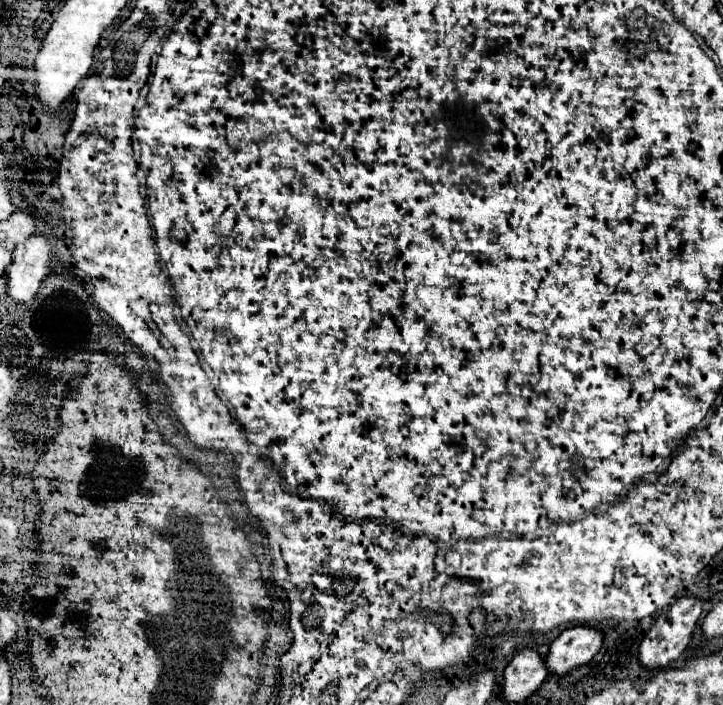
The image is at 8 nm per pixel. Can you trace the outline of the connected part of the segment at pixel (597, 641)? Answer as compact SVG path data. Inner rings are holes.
M589 627L565 629L549 647L545 665L549 673L565 675L585 663L589 663L601 649L601 633Z

